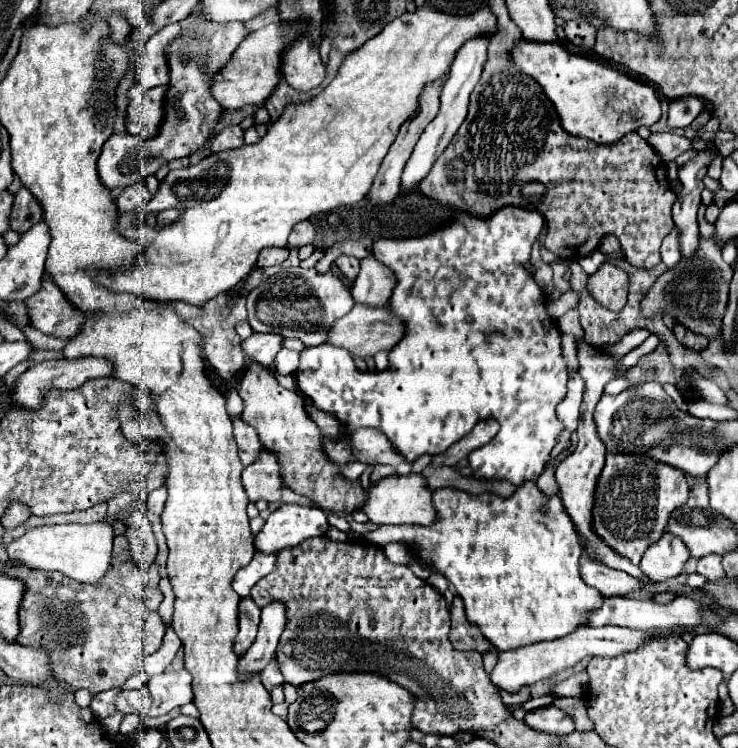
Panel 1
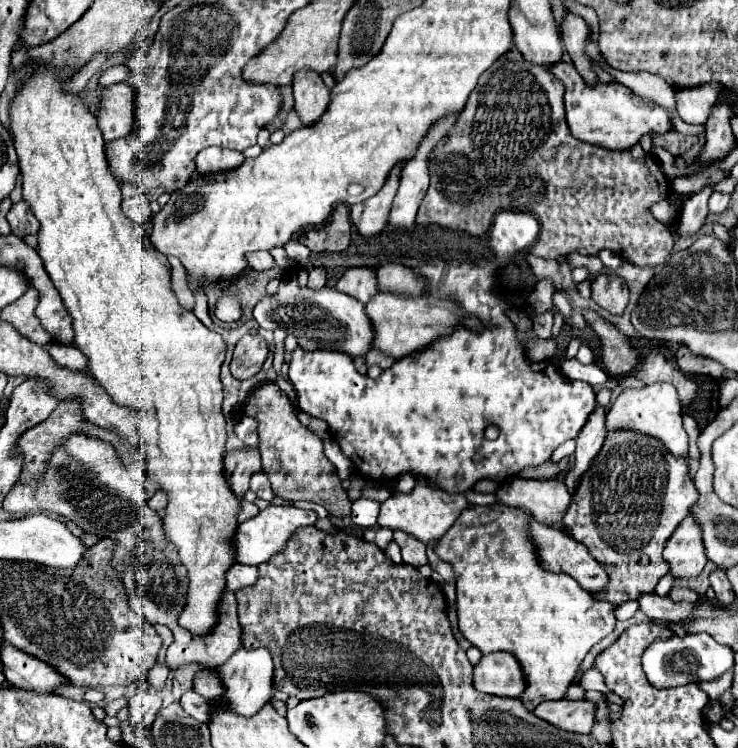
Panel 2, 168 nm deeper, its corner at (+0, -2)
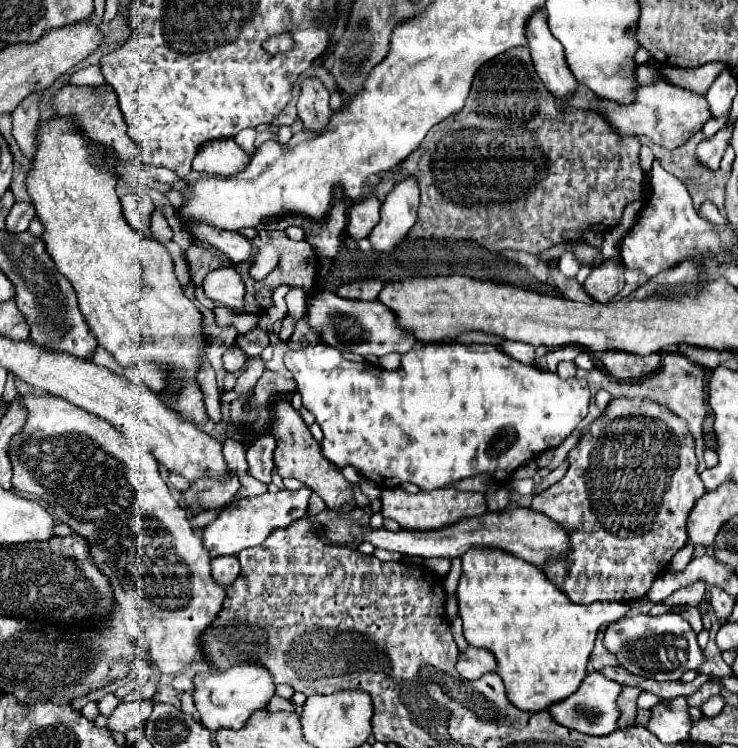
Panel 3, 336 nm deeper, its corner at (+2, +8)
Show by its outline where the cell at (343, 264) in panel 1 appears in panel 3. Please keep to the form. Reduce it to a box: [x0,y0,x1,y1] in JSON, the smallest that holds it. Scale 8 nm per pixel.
[336,280,384,300]

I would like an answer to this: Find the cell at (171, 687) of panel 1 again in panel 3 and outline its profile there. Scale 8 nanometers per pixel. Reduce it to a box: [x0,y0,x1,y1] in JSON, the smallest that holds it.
[108,700,152,732]

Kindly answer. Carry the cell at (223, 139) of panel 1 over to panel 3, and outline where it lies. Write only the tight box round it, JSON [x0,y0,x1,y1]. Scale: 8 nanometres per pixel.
[192,140,250,176]

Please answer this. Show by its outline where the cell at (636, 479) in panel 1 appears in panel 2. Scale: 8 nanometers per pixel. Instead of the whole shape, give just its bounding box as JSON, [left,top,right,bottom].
[560,430,698,606]

